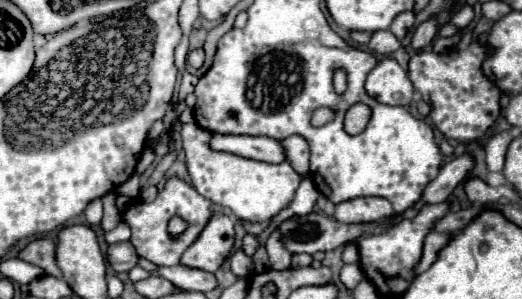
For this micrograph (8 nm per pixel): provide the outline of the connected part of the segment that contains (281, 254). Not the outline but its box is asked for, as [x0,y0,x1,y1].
[266,228,292,270]

